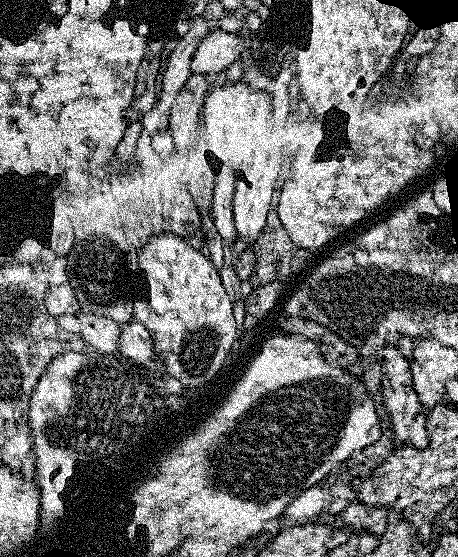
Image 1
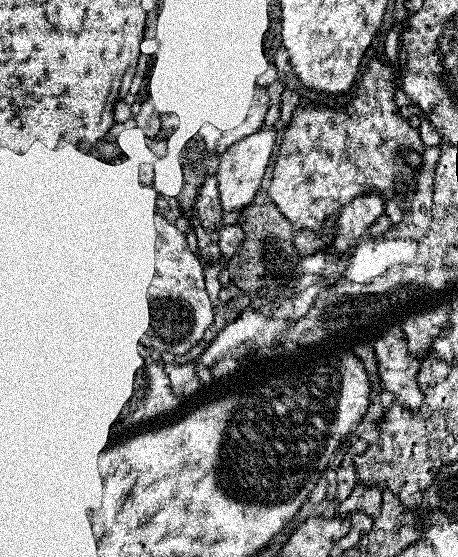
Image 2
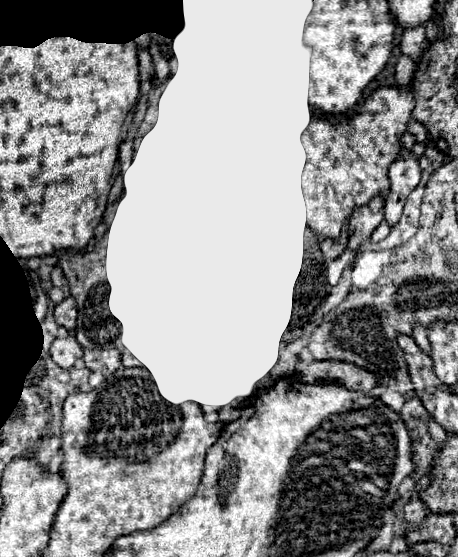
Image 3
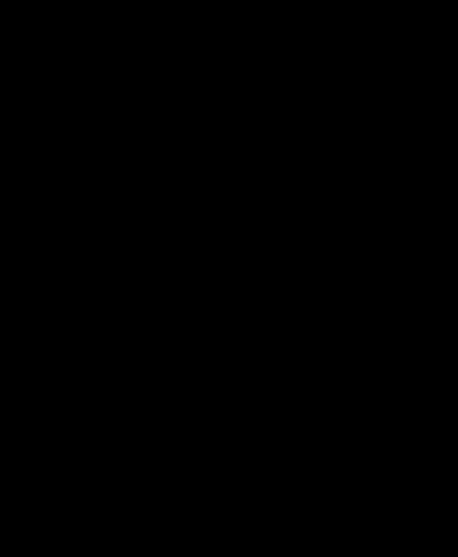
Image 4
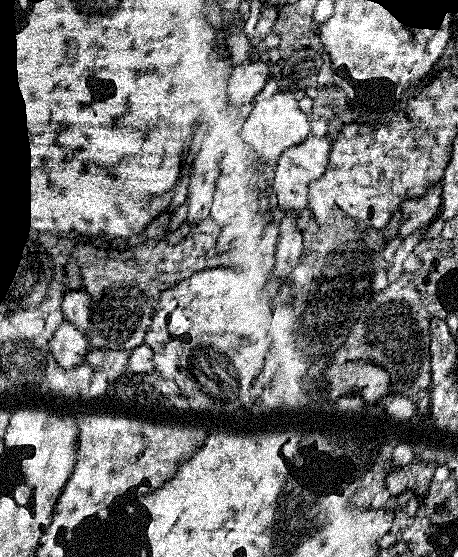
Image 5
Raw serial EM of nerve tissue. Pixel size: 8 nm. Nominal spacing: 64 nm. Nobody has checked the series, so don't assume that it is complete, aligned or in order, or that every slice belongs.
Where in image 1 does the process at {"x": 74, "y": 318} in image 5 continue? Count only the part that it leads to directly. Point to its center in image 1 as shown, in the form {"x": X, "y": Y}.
{"x": 60, "y": 238}

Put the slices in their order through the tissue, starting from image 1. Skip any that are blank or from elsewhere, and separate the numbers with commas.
1, 2, 3, 5

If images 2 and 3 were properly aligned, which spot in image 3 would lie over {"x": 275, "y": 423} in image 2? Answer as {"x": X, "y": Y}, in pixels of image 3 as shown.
{"x": 338, "y": 478}

